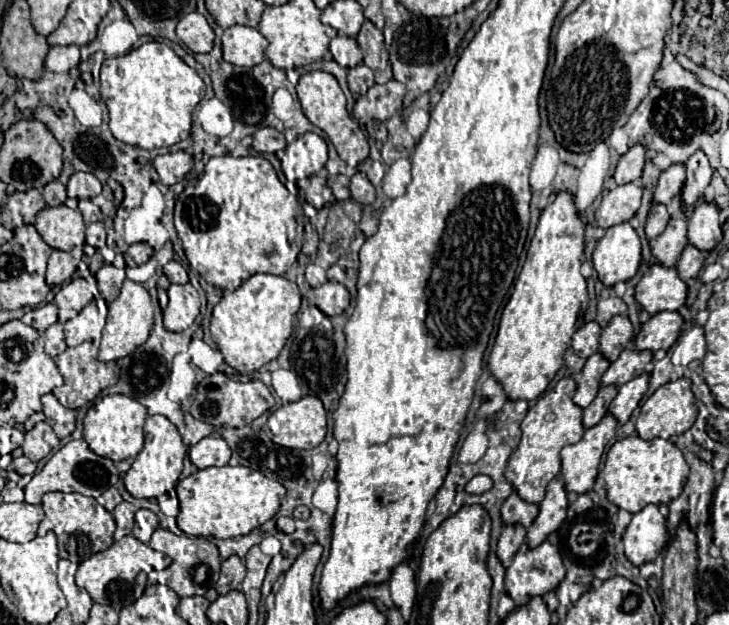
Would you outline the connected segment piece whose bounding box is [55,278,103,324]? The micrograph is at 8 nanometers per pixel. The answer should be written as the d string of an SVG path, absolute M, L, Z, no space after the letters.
M75 278L69 284L63 284L61 290L55 294L55 304L59 308L59 322L65 324L67 320L75 318L93 298L103 298L97 286L88 283L83 278Z

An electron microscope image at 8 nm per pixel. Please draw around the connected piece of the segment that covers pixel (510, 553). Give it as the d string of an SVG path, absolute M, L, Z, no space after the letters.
M505 526L501 532L501 538L497 542L497 558L501 560L501 564L507 568L513 560L513 556L517 554L517 550L521 548L525 540L525 528L523 526Z

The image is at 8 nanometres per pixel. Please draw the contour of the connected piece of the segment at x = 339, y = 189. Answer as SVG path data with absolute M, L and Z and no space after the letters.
M329 176L327 186L331 188L331 192L337 200L349 198L349 178L347 176Z

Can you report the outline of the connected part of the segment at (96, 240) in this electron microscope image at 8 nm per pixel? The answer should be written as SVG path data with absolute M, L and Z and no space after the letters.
M95 222L95 224L87 226L87 240L85 242L93 248L105 246L105 226L103 226L103 222Z

